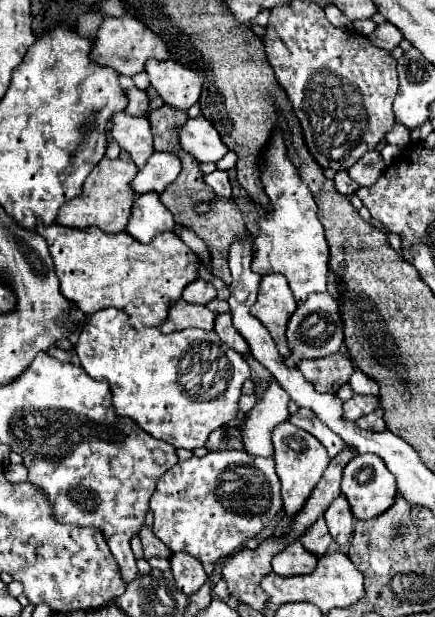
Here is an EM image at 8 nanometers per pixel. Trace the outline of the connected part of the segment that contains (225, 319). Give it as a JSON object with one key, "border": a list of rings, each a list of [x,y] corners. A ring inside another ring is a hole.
{"border":[[[230,312],[216,316],[214,332],[216,332],[218,338],[220,338],[224,344],[228,344],[232,350],[236,350],[236,352],[240,352],[240,354],[248,354],[248,344],[246,344],[244,338],[238,334],[238,330],[232,326],[232,316],[230,316]]]}

